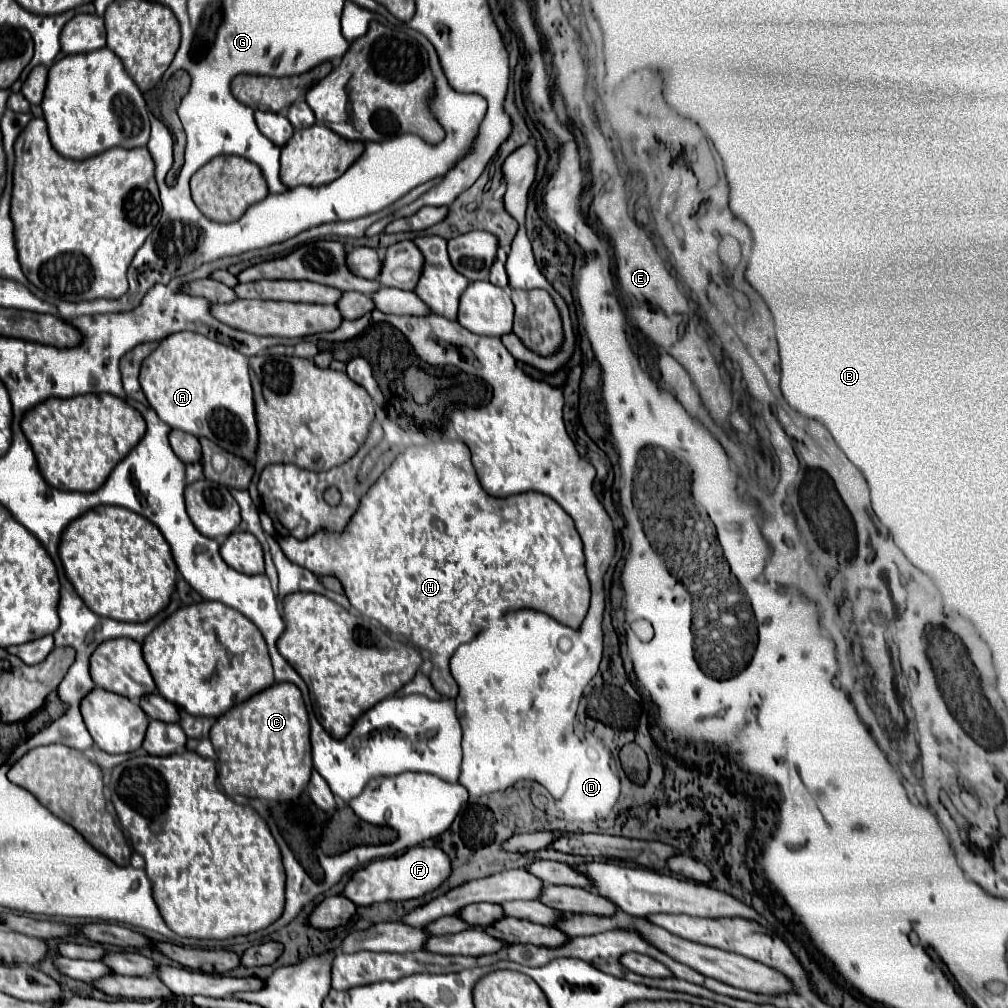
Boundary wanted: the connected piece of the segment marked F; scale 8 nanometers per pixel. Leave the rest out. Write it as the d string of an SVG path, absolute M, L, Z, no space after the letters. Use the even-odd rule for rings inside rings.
M411 847L399 857L377 859L357 869L351 879L345 883L343 897L353 901L355 905L371 905L379 901L405 901L413 897L421 897L427 891L433 891L449 877L451 865L449 857L439 847Z

